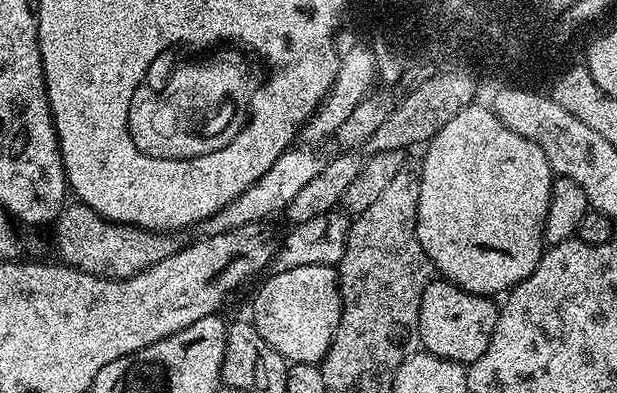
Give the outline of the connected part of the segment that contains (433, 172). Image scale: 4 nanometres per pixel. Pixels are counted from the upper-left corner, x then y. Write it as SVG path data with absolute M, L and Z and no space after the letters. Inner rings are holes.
M487 105L467 106L442 128L422 157L422 192L418 196L416 231L430 256L435 273L471 294L503 295L517 286L540 263L544 218L554 177L542 148L531 145L518 132L498 120Z

